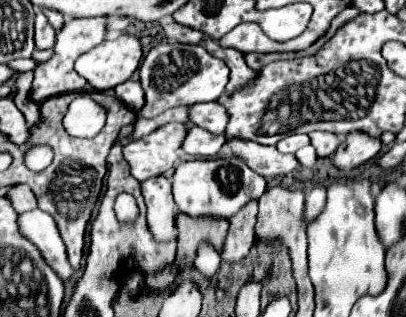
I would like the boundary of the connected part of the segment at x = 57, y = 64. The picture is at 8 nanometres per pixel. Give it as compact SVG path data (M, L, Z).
M81 17L81 19L67 21L57 33L57 43L53 47L53 57L35 67L35 79L31 83L29 97L33 97L33 101L39 103L39 101L45 101L45 99L61 95L61 93L83 91L83 87L87 87L87 81L73 69L73 63L79 55L83 55L89 49L103 43L105 35L107 35L107 17L91 17L91 19Z

